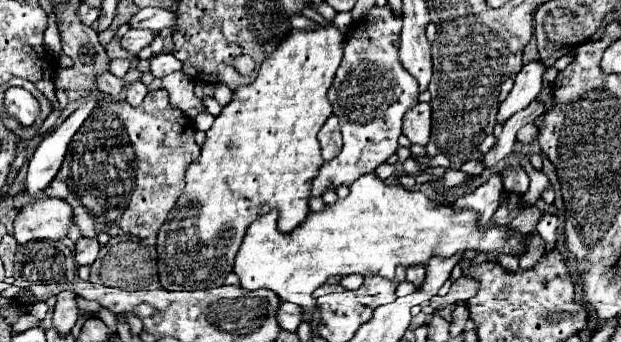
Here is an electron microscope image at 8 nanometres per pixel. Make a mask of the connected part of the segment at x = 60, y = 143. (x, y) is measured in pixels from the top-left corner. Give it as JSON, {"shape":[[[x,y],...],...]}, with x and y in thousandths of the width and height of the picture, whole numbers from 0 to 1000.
{"shape":[[[140,295],[140,301],[127,307],[85,389],[69,401],[69,412],[56,436],[53,459],[47,465],[43,535],[40,535],[43,541],[40,564],[47,576],[60,582],[76,553],[76,541],[85,529],[85,518],[92,512],[92,500],[101,477],[101,459],[105,459],[114,401],[134,365],[134,354],[143,342],[143,330],[150,325],[153,307],[156,307],[156,295]]]}

